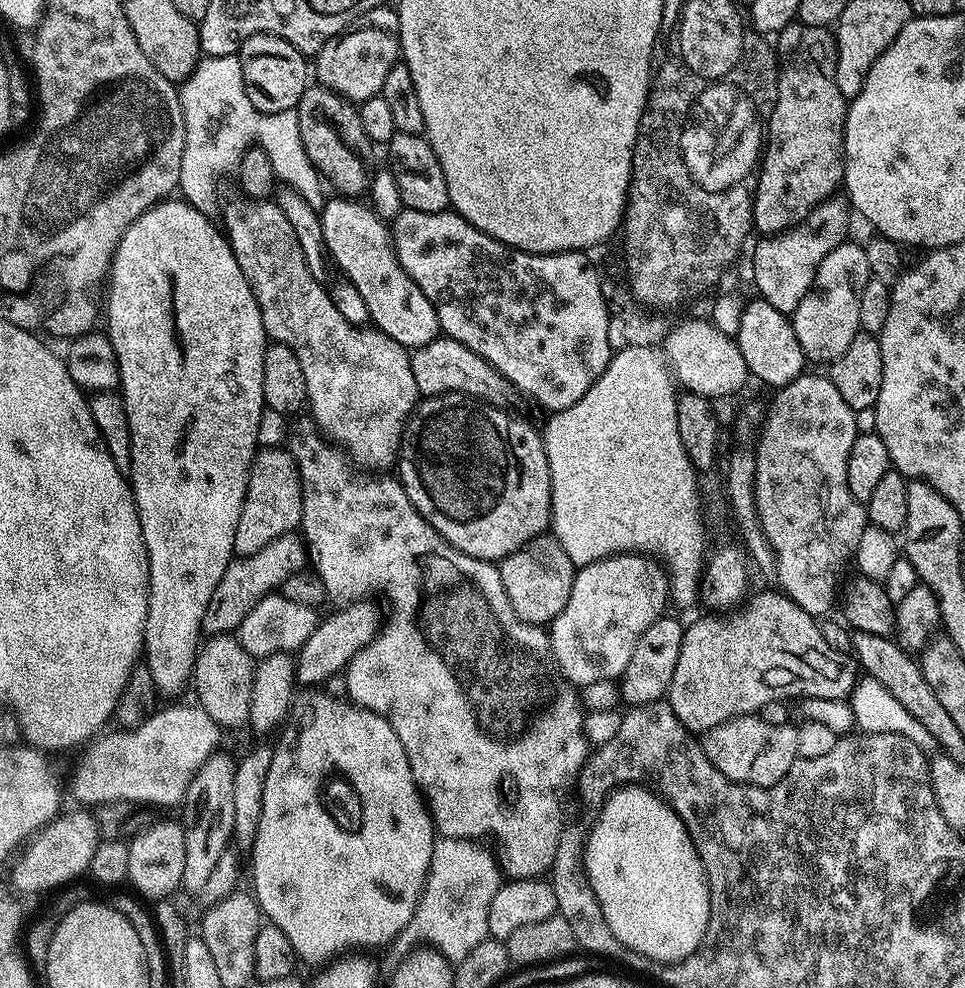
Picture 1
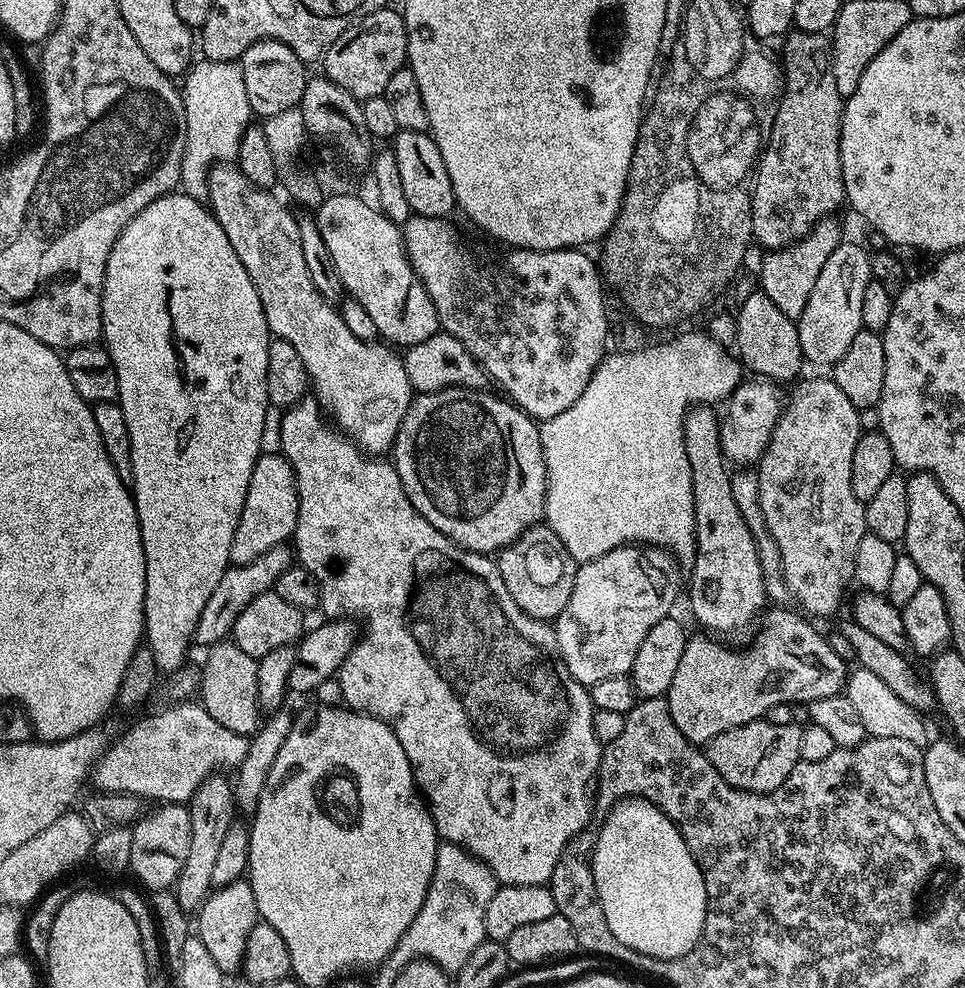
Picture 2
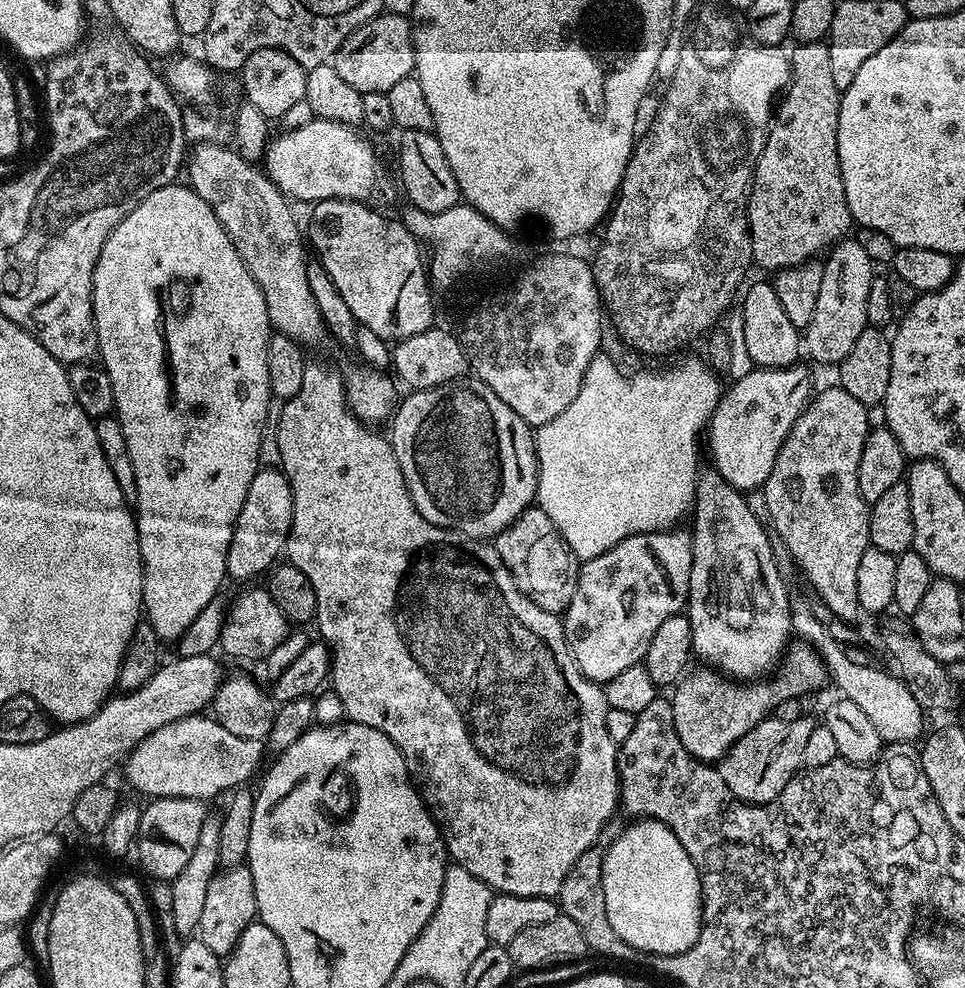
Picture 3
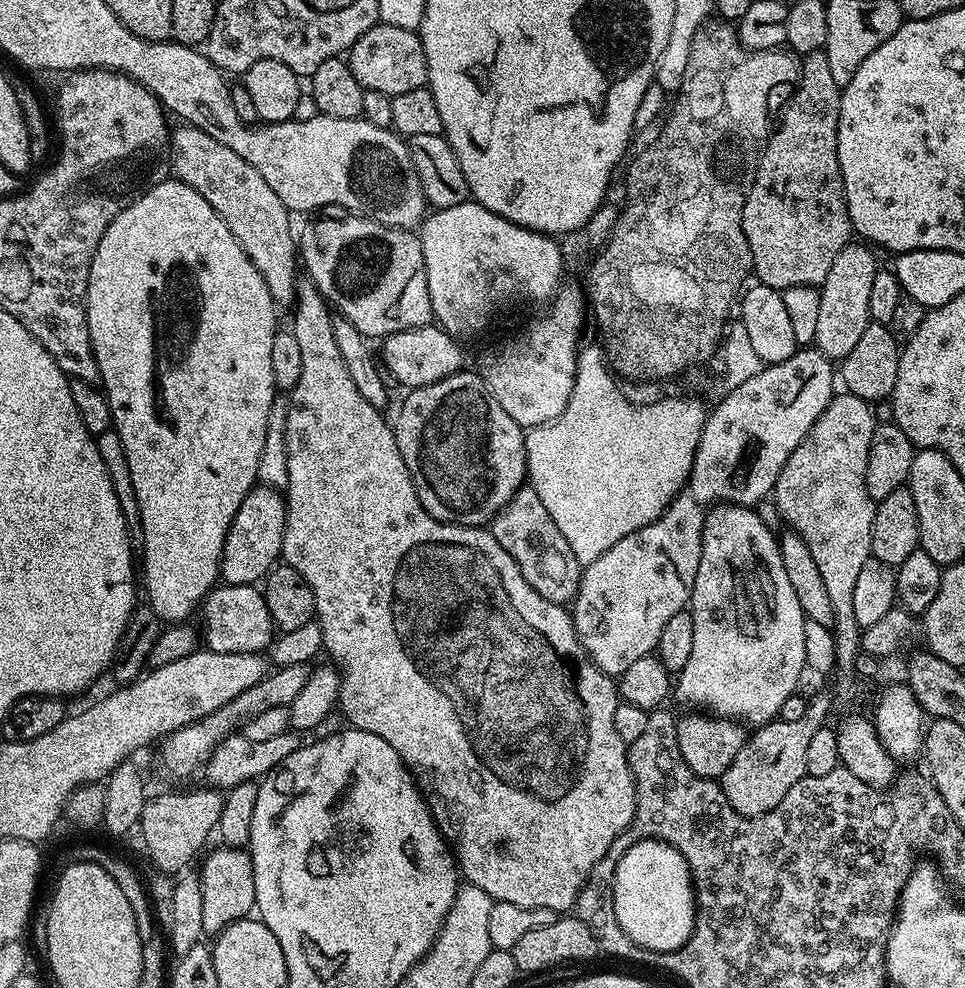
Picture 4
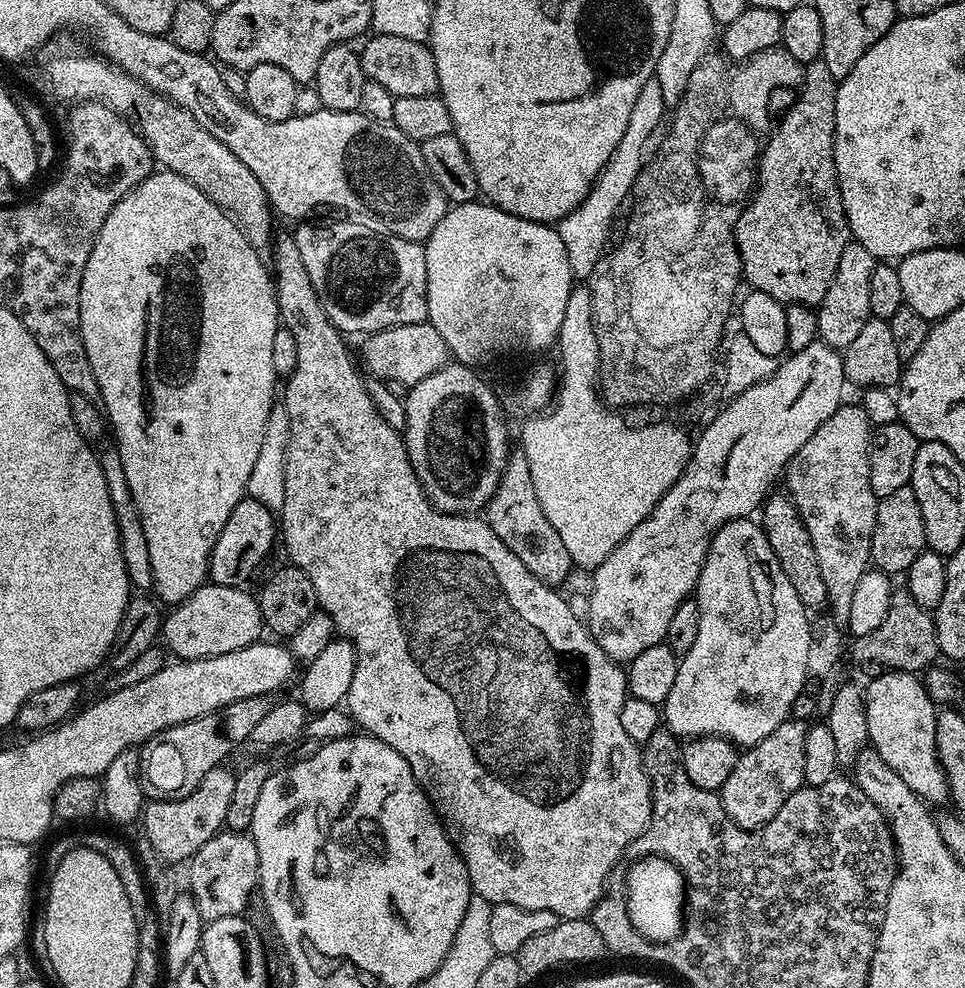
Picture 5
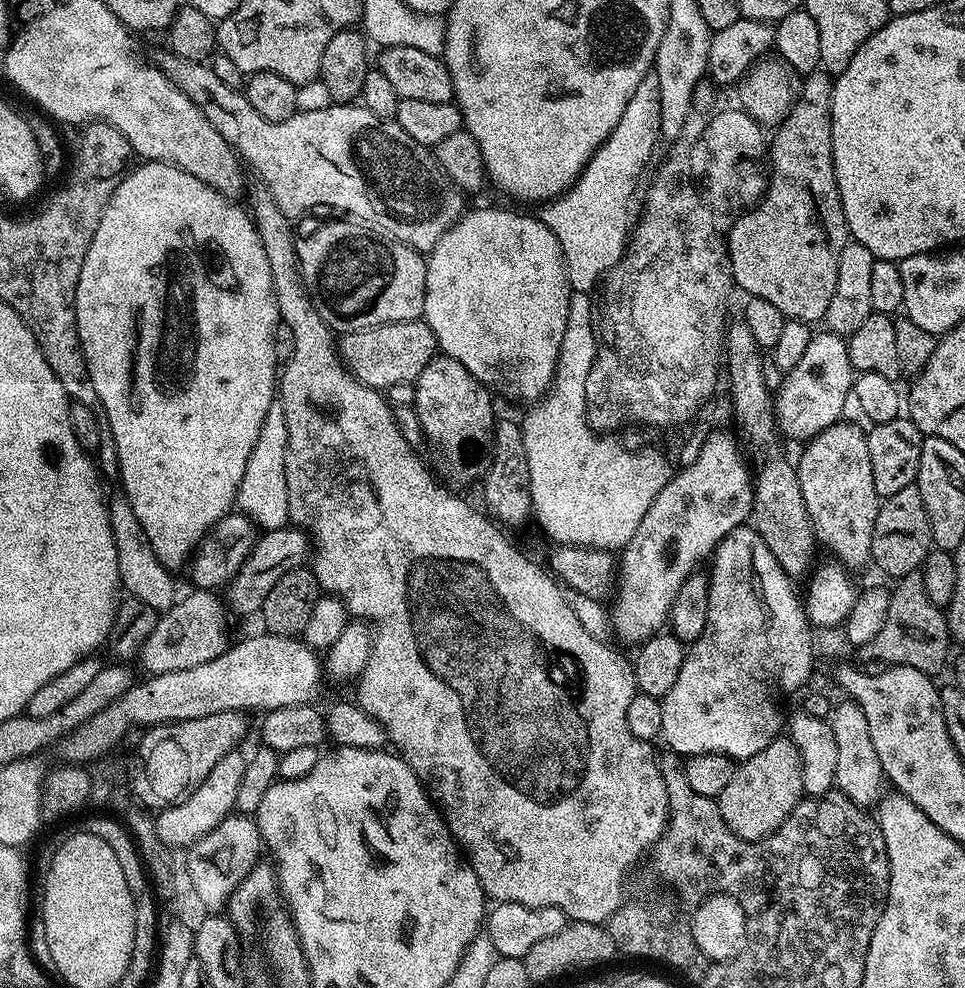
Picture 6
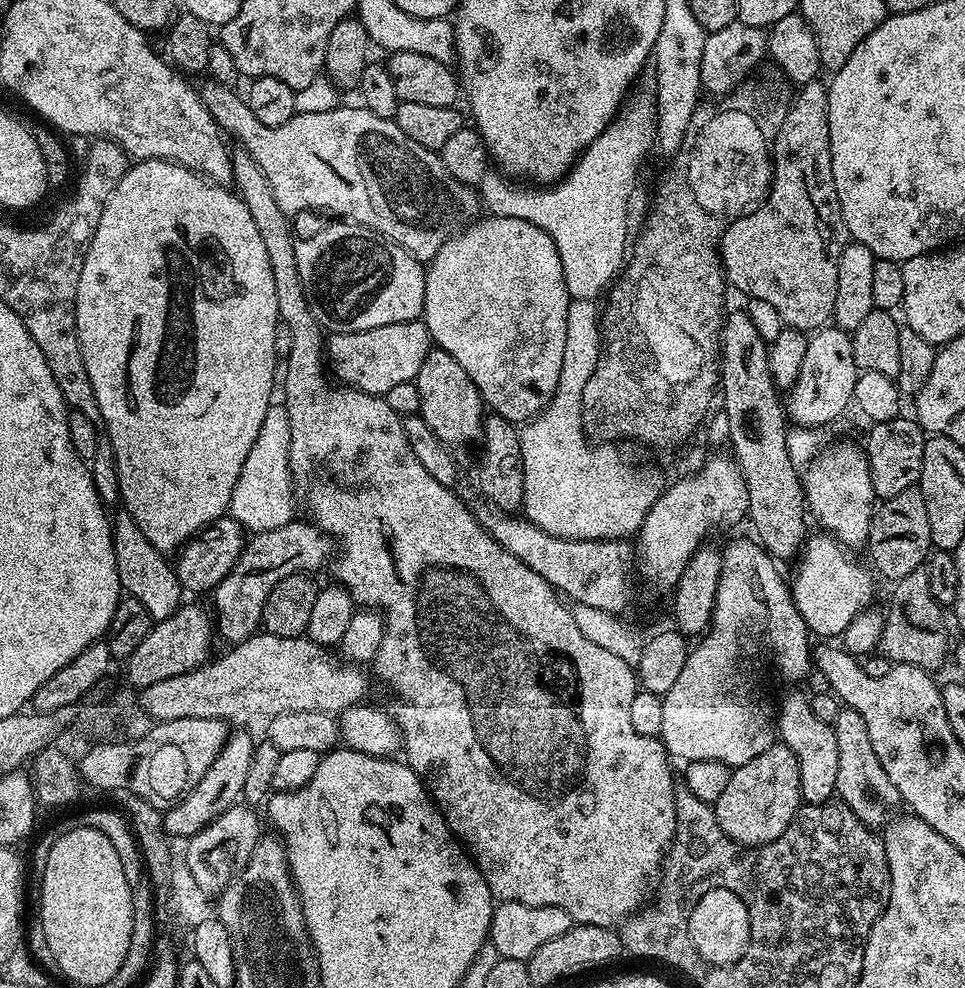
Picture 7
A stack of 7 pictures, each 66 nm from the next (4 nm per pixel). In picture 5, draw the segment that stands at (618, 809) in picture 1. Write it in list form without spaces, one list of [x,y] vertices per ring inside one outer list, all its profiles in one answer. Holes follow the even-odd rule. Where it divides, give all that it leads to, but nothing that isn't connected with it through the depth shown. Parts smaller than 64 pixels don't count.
[[[645,856],[627,869],[628,912],[630,922],[645,938],[665,943],[681,932],[686,919],[684,876],[671,860],[663,856]]]

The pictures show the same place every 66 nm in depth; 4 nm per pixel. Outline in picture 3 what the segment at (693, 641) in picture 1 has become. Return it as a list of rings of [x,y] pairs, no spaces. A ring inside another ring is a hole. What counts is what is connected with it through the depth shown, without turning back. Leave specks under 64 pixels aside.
[[[803,642],[793,643],[785,651],[771,679],[751,686],[745,686],[711,666],[699,667],[693,667],[680,677],[671,689],[670,699],[672,725],[678,738],[682,738],[682,746],[686,746],[694,758],[705,762],[720,761],[730,751],[732,744],[738,742],[738,738],[750,734],[760,720],[769,719],[775,713],[778,702],[804,698],[807,692],[816,692],[823,684],[829,683],[822,658],[816,649]]]

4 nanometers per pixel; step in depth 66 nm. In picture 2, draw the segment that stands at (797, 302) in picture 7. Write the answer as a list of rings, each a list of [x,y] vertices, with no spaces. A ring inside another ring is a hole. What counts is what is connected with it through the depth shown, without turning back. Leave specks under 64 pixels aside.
[[[793,30],[783,44],[782,95],[776,106],[776,117],[766,132],[759,167],[759,188],[752,199],[752,234],[755,243],[760,243],[764,250],[787,248],[804,239],[819,220],[839,213],[840,203],[843,205],[846,200],[840,157],[840,127],[845,97],[840,96],[838,86],[834,86],[831,39],[822,32]]]

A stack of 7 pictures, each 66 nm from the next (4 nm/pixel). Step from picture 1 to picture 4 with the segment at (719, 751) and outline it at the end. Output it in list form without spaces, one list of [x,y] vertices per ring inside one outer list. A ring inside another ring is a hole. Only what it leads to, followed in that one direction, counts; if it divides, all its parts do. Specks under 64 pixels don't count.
[[[830,691],[820,692],[809,699],[806,711],[794,722],[786,722],[782,719],[771,720],[769,724],[759,725],[756,732],[747,737],[744,745],[738,750],[734,762],[726,766],[726,770],[718,777],[718,783],[730,806],[743,816],[761,816],[782,798],[786,798],[786,790],[794,786],[806,774],[806,750],[810,743],[810,737],[829,723],[828,711],[834,708],[834,696]]]

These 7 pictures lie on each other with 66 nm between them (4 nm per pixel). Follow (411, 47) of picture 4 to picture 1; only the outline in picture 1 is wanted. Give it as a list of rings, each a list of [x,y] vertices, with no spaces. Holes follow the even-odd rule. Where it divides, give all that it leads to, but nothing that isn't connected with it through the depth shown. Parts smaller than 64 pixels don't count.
[[[381,6],[374,10],[366,10],[366,14],[354,18],[354,22],[350,22],[348,28],[339,32],[334,38],[330,38],[326,42],[326,46],[322,46],[322,50],[314,57],[314,76],[315,79],[316,76],[320,79],[317,81],[323,87],[329,88],[331,92],[337,92],[338,95],[344,96],[347,100],[353,102],[369,100],[380,95],[382,86],[386,82],[386,74],[390,74],[390,70],[401,59],[401,56],[400,13],[395,7]]]

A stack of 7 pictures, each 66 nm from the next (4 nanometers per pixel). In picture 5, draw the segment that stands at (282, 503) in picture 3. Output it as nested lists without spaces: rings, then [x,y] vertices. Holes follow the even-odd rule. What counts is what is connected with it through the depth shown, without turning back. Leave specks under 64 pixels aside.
[[[245,498],[234,506],[234,514],[222,526],[218,534],[218,542],[214,542],[214,550],[208,563],[208,580],[222,586],[239,588],[247,585],[247,580],[260,568],[260,563],[278,544],[278,520],[273,509],[267,508],[262,502]]]

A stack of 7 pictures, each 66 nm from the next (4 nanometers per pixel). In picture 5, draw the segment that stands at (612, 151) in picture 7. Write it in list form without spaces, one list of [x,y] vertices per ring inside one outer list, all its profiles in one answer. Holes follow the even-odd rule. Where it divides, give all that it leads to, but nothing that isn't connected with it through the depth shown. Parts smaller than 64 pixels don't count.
[[[654,78],[642,86],[637,100],[634,101],[634,110],[630,113],[630,120],[626,122],[625,133],[618,142],[618,146],[606,162],[606,166],[592,183],[592,188],[586,198],[570,214],[566,214],[558,222],[558,231],[566,246],[566,258],[570,258],[570,270],[573,277],[587,278],[592,275],[594,266],[609,251],[608,239],[612,236],[612,223],[620,212],[620,207],[625,207],[626,201],[632,195],[632,188],[641,168],[646,163],[644,147],[648,139],[656,132],[660,123],[665,123],[666,113],[669,111],[666,98],[662,98],[662,85]],[[664,111],[665,116],[664,116]]]

